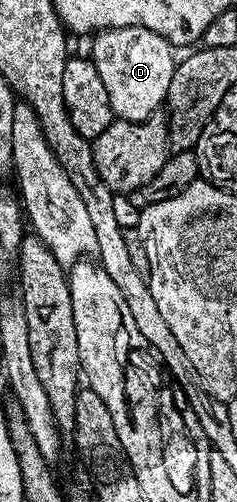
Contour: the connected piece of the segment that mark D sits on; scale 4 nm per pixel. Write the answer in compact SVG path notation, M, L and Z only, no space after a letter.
M127 25L121 29L105 29L95 34L91 41L92 52L90 52L90 58L94 67L97 68L103 86L106 87L110 107L119 120L145 121L167 102L170 79L174 75L178 61L177 58L172 58L173 46L169 45L166 39L162 39L162 35L158 35L146 27Z

